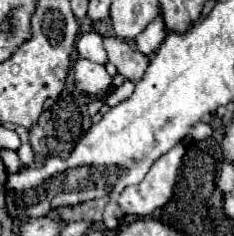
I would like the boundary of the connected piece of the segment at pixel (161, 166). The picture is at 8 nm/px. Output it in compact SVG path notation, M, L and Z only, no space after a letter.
M177 144L165 156L161 156L145 180L137 186L129 186L119 196L119 206L125 214L133 216L149 216L153 210L165 206L173 196L173 186L177 182L179 166L185 156L185 146Z

